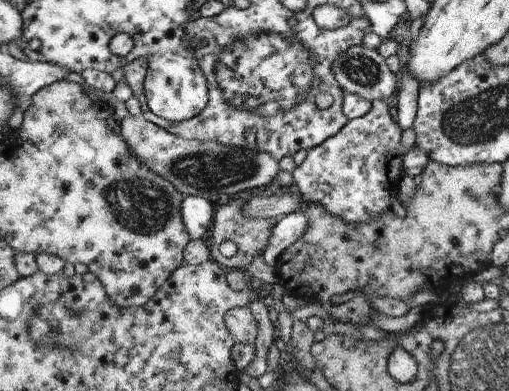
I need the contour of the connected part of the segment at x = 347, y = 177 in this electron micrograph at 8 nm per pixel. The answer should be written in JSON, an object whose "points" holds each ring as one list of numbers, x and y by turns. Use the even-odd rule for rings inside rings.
{"points":[[372,101,369,113,348,120,337,135,307,152,305,160,292,172,303,203,317,203,329,215,341,217,345,223,371,223,373,219,393,211,392,198,397,194,397,184,403,173,403,156,406,153,403,153,405,149,401,145,403,131,393,121,389,110,388,101]]}

